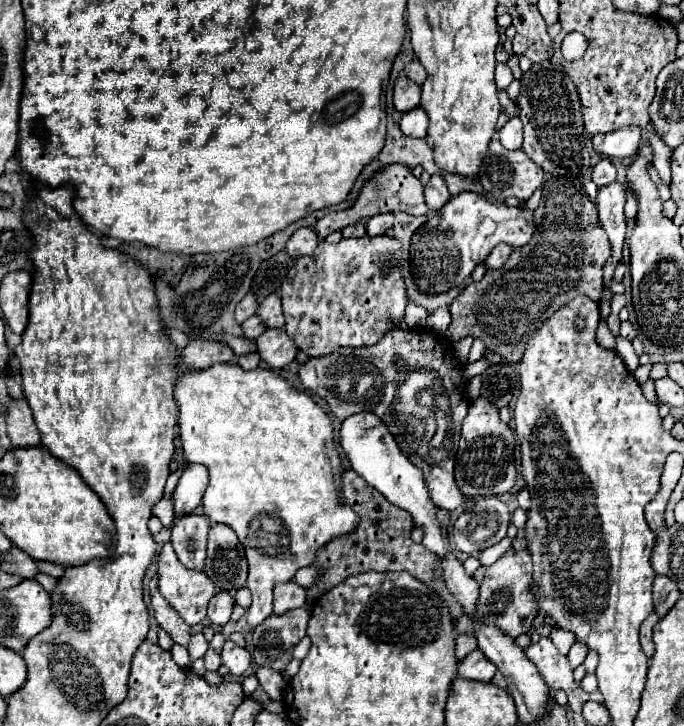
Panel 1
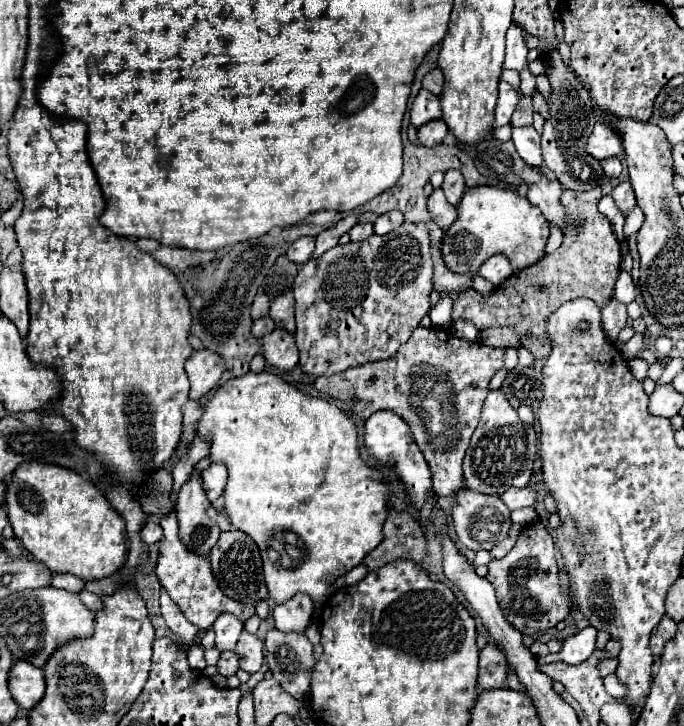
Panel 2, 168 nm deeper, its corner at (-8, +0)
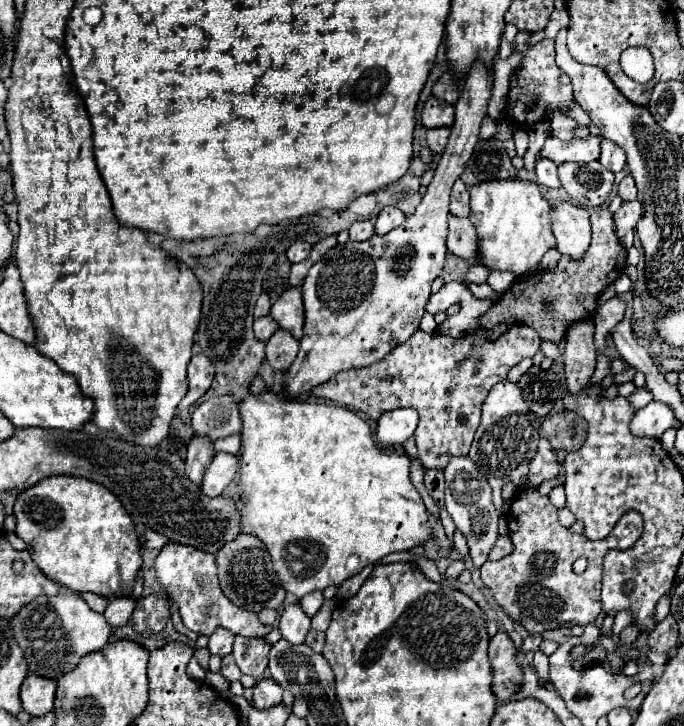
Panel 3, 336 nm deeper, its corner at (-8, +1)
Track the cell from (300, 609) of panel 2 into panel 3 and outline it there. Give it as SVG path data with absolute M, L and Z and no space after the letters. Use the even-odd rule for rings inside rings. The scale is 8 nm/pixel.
M300 604L286 606L284 614L278 620L278 628L282 632L282 638L286 638L292 644L302 644L306 638L306 632L310 630L310 618L302 612Z

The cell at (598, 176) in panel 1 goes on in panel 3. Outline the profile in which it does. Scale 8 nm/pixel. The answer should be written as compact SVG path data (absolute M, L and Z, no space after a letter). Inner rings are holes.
M602 140L602 152L600 152L600 164L608 168L610 172L620 172L626 164L624 150L618 144L612 144L612 140Z

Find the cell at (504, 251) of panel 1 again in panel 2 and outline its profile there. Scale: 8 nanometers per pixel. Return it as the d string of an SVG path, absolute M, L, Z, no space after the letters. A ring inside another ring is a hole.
M492 255L478 271L478 275L482 275L484 279L488 279L494 285L500 285L508 275L512 275L512 267L510 261L504 255Z

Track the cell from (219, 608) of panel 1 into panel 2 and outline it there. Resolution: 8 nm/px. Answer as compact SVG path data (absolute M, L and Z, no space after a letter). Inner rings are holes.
M222 613L214 623L214 631L216 631L216 649L226 651L236 647L236 641L240 639L244 627L242 621L236 621L236 617L232 617L232 613Z

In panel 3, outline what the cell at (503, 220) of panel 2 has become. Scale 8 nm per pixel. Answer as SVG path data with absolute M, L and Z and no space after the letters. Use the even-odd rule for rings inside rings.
M490 180L490 182L482 182L482 184L476 184L470 188L470 208L472 208L472 224L480 236L480 258L484 262L484 266L488 266L490 270L508 270L512 272L514 276L520 276L524 274L526 270L534 268L540 264L542 256L550 250L550 248L556 248L556 238L552 234L552 226L550 226L550 212L552 212L552 204L548 200L544 200L544 196L540 194L540 188L536 182L530 182L530 180Z

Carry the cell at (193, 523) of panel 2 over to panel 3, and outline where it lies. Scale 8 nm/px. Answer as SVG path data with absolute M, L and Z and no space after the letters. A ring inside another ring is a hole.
M194 436L188 444L188 456L186 456L186 474L194 484L200 484L200 478L204 476L208 464L214 456L214 442L204 440L204 436Z

